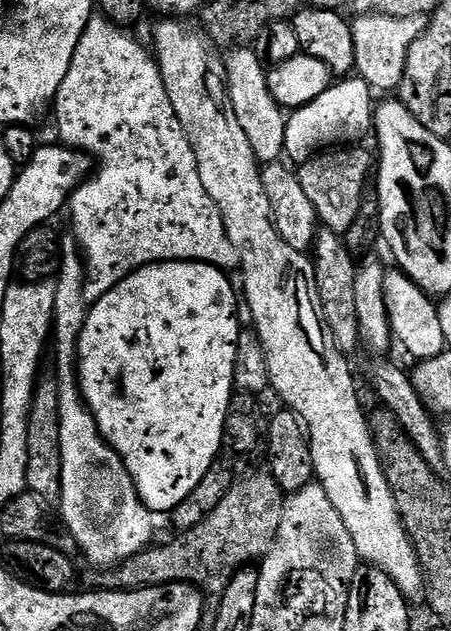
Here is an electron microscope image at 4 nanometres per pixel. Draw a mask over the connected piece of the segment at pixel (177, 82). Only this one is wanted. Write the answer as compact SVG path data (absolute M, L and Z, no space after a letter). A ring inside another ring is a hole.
M179 17L159 22L163 23L155 27L154 50L165 93L197 161L201 185L213 205L217 205L225 233L239 254L243 271L241 295L246 310L251 310L253 330L267 354L271 387L302 419L311 440L315 479L329 493L333 509L341 513L360 560L389 573L403 595L414 597L424 590L419 558L395 508L395 498L371 438L368 416L363 407L355 408L361 395L355 392L350 373L337 372L335 383L331 383L331 367L327 364L329 339L309 278L312 260L281 241L271 219L269 201L259 203L255 196L263 186L261 164L233 113L224 60L202 26L194 27L187 23L191 21Z

